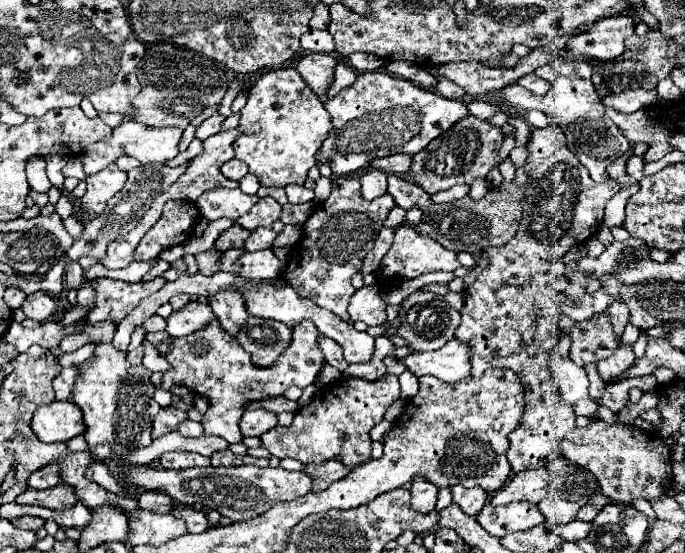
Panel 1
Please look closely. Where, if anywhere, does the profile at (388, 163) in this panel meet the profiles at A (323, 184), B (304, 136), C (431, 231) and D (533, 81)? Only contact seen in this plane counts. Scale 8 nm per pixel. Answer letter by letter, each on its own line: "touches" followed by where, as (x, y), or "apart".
A: apart
B: apart
C: apart
D: apart

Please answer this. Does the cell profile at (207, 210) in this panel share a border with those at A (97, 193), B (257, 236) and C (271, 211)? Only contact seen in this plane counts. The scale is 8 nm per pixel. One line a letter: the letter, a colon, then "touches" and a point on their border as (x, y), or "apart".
A: apart
B: apart
C: touches (249, 211)

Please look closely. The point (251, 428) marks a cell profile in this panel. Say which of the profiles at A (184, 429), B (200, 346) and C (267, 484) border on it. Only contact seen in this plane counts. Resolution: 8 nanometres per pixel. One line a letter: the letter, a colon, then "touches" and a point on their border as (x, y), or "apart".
A: apart
B: touches (239, 423)
C: apart

